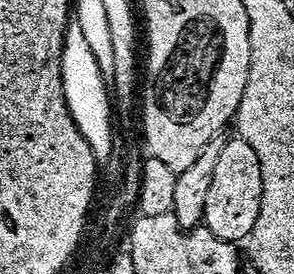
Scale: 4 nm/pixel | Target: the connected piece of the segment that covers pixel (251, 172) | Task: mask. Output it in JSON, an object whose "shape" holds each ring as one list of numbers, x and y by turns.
{"shape":[[240,136,230,137,223,144,223,152,219,152,215,172,211,175,204,225,215,232,215,236,234,244,240,243,240,238,248,239,253,233,255,220,259,220,262,196,263,176,259,168,259,156,255,156,255,148,251,148,251,144,247,144,247,140]]}

